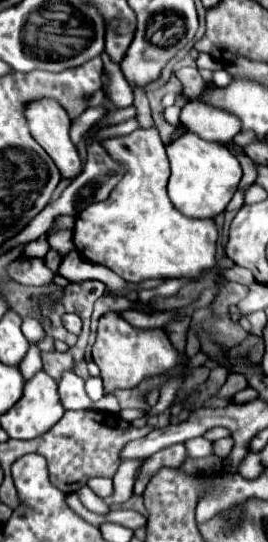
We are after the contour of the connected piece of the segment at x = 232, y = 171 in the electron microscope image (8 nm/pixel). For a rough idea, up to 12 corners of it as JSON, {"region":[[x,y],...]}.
{"region":[[221,143],[171,145],[169,199],[191,217],[225,211],[241,181]]}

